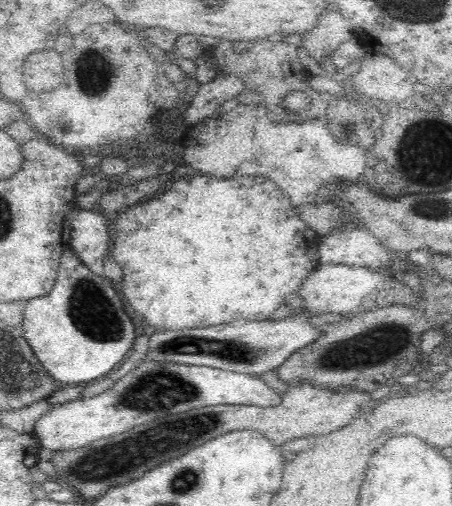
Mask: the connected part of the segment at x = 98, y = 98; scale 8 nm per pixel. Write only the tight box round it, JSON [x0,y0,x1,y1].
[21,23,164,157]

